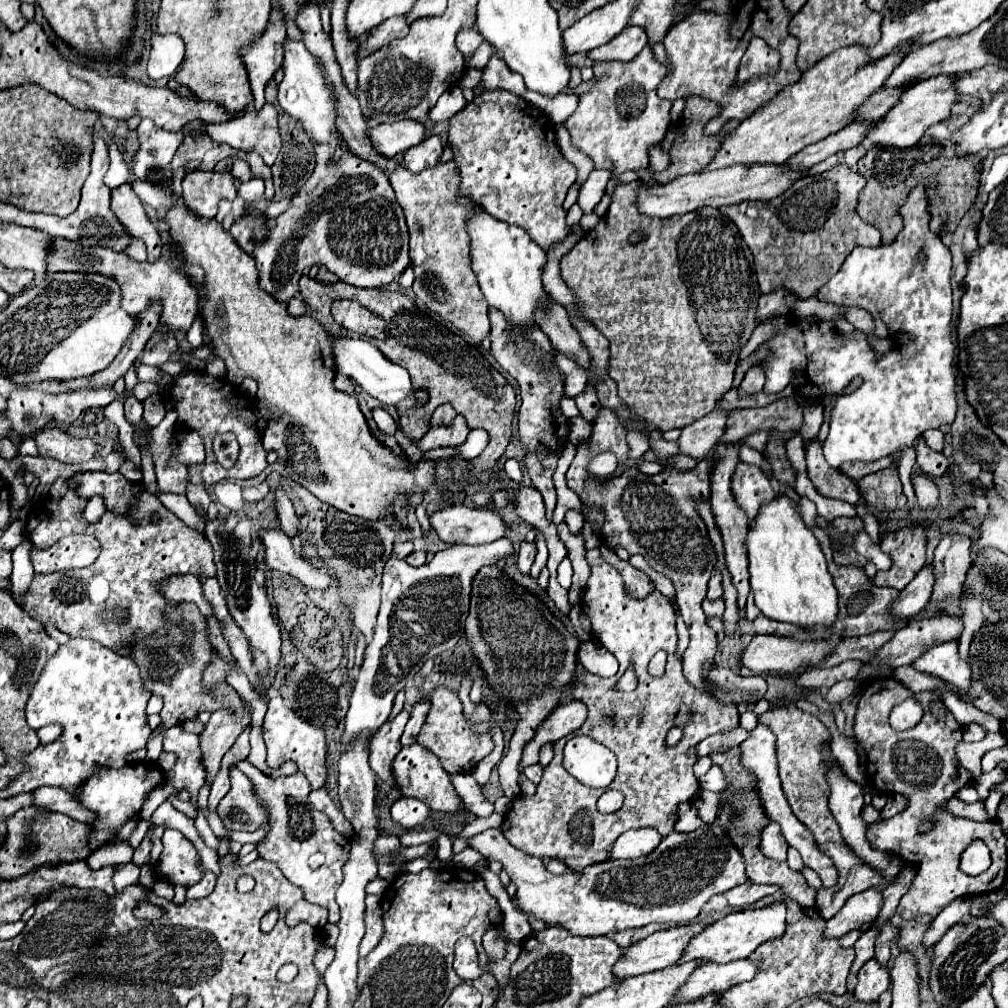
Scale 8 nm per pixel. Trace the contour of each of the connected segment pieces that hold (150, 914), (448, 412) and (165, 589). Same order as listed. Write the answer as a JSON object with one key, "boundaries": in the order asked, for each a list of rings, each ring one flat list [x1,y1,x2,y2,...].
{"boundaries":[[[139,901,135,905,135,909,133,909,133,915,137,919,157,919,157,917,161,917,161,913,165,913,165,909,157,907,157,905,149,903,149,901]],[[441,405,441,407,437,407,435,409,435,413,431,415,431,421,429,421,429,425,431,427,439,427,439,425,451,425,453,423,453,419,455,419,455,409,451,407,451,405]],[[192,574,175,575,158,584,159,592,171,601,196,603,204,616,213,616,213,609,203,596,199,580]]]}

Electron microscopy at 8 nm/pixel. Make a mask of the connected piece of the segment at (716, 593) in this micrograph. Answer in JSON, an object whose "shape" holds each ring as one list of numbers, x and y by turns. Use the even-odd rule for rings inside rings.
{"shape":[[719,571,710,578,706,597,708,599,717,599,723,594,722,575]]}

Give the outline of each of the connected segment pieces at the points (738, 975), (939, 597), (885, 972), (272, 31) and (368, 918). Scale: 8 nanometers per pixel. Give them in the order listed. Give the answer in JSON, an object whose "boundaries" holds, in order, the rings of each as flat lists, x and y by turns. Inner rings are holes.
{"boundaries":[[[737,959,729,963,705,963,699,969,693,971,689,977,687,985,679,989,679,995,669,1003,685,1003,685,1001,695,1001,703,997,705,993,713,991,727,991,733,985,739,985,743,981,751,981,757,975,757,961,753,959]],[[945,533,941,535,941,541,935,549,935,561,933,561,933,569,935,569,935,585,933,585,933,603,943,609,947,615,963,615,961,605,957,603,961,597,961,589,963,589,963,581,965,581,965,573,971,565,971,539,959,533]],[[869,959,859,971,859,983,855,995,859,1001,877,1001,883,991,889,989,889,967,881,965,877,959]],[[281,21,269,23,263,37,257,39,257,43,243,49,241,57,245,67,249,69,251,89,255,97,255,109,261,109,265,103,263,89,273,79,273,75,283,67,283,55,285,55,285,25]],[[367,895,365,899,365,935,361,939,361,945,359,945,359,955,365,957,371,949,374,949,383,934,383,923,381,909,382,897,377,895]]]}

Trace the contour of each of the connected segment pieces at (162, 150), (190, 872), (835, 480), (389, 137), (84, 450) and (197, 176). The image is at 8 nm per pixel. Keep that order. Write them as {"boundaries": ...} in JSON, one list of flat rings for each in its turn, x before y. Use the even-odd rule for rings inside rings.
{"boundaries":[[[143,119,135,131,139,137,139,151,131,157,133,173,141,181,147,181,151,173,149,169,165,169,171,163,177,147,183,141,183,131,167,133,157,129,149,119]],[[165,829,163,833,163,853,159,859,158,876,172,885,189,887,201,879,201,871,197,869,197,849,183,833,175,829]],[[809,439,805,443,805,455,807,455,807,469,809,469,809,479,815,489,831,499,843,499,847,503,857,503,859,493,857,493,857,481,847,477,843,471,833,469,825,457,819,439]],[[405,119,405,121,395,121,395,123,381,123,375,129,369,129,369,137,377,153,385,157,395,157,403,155,409,147,421,143,421,139,427,137,423,123]],[[59,427,41,429,41,433,37,433,33,439,41,457,53,457,61,463,71,463,71,465,91,461,97,451,97,443,93,443,91,439,71,437]],[[193,171,183,179,183,201,199,217,213,219,219,209,221,199,233,201,237,189,233,185,231,173,217,171]]]}

